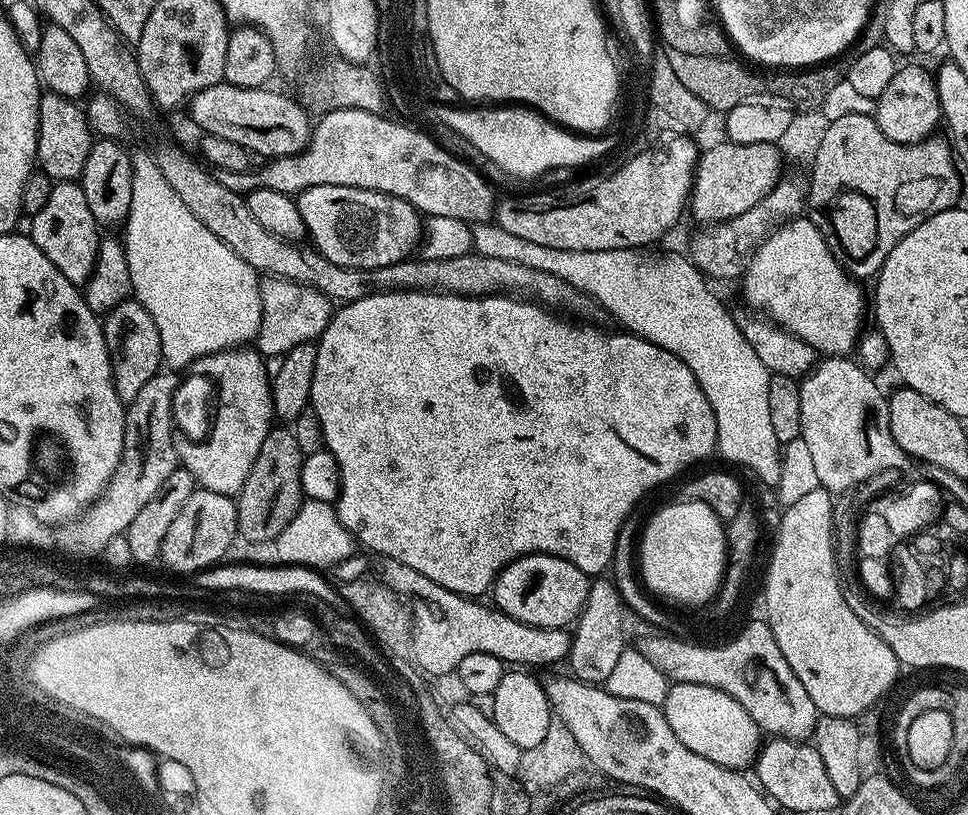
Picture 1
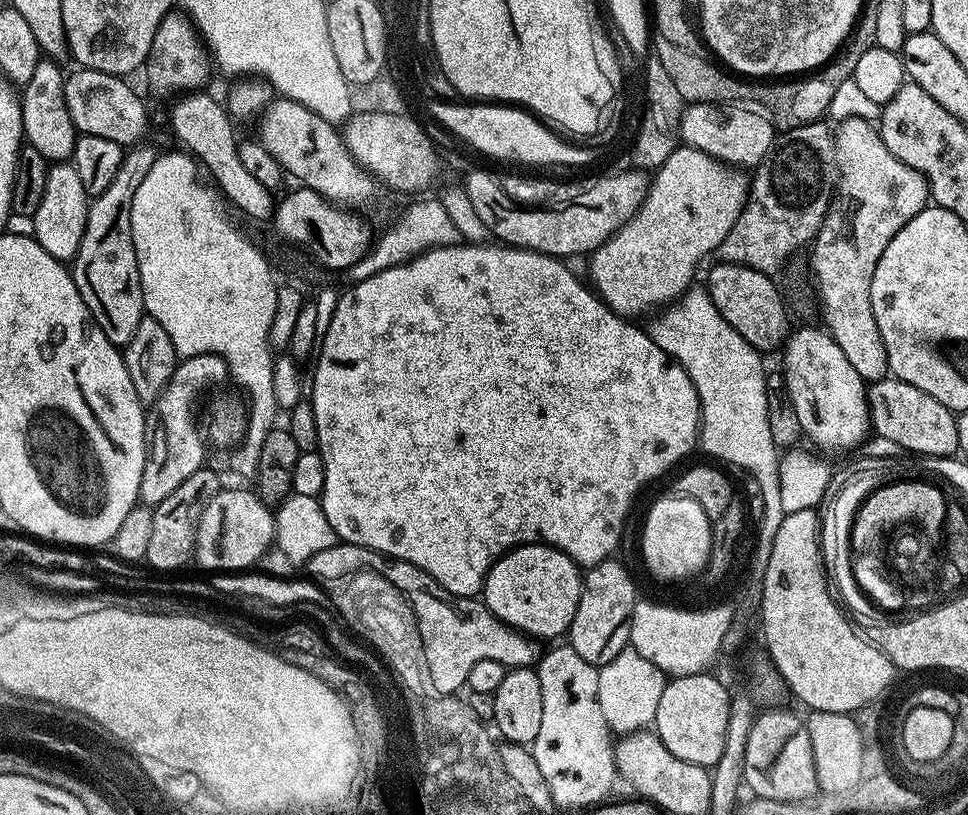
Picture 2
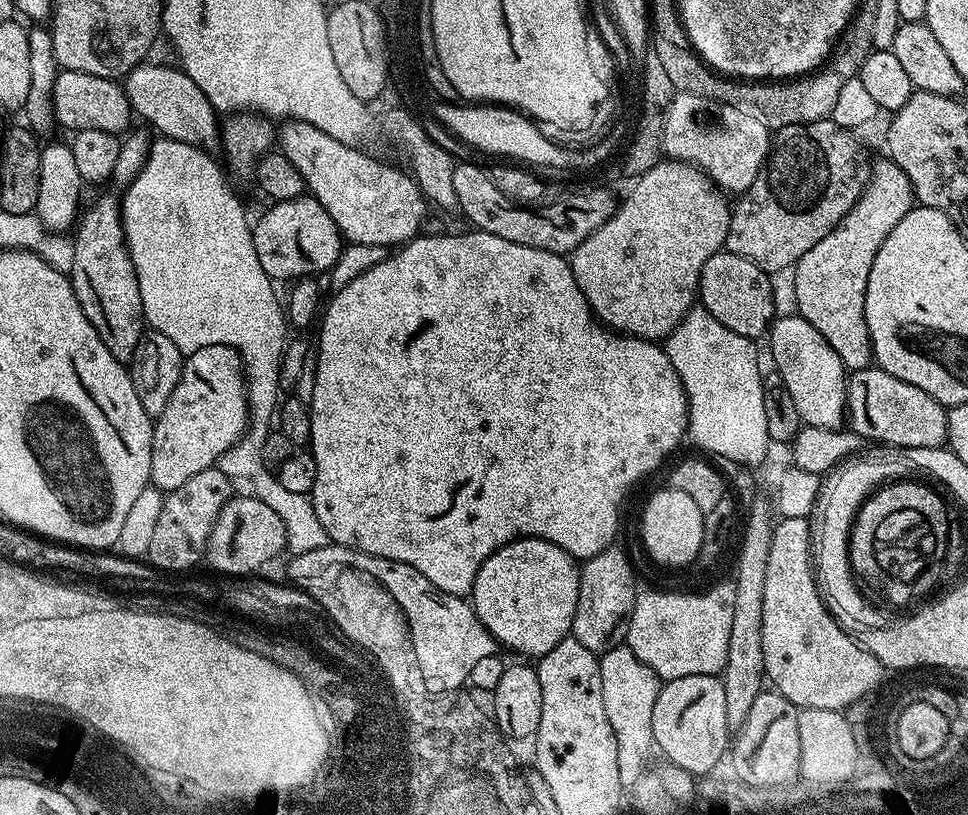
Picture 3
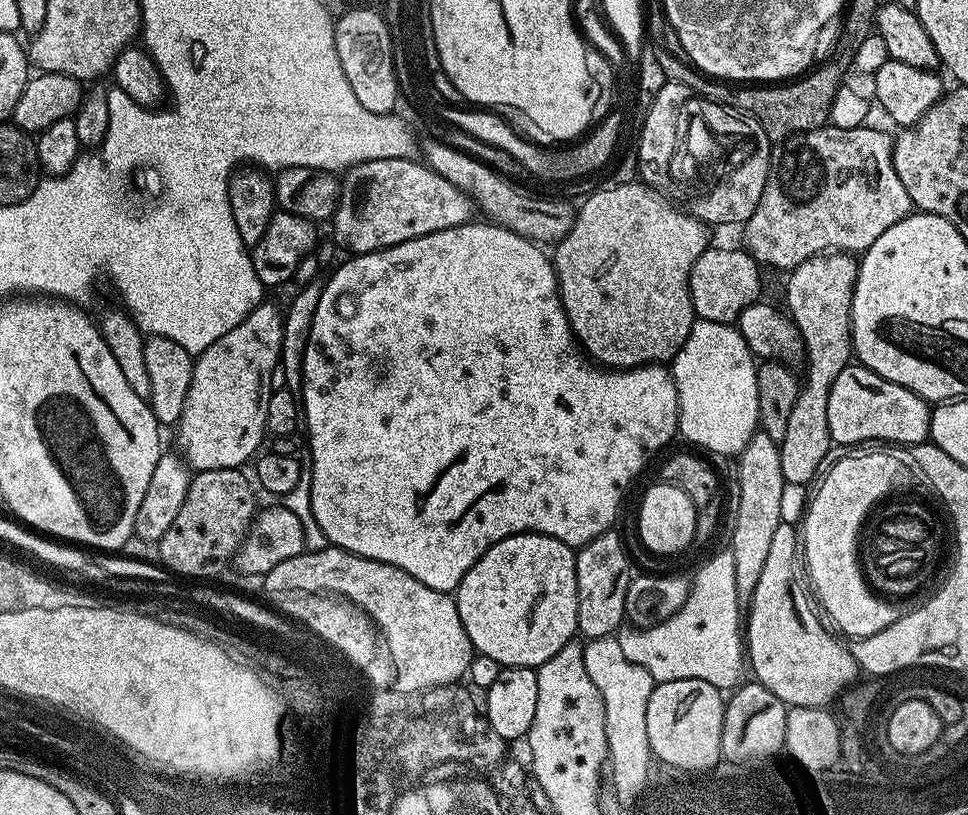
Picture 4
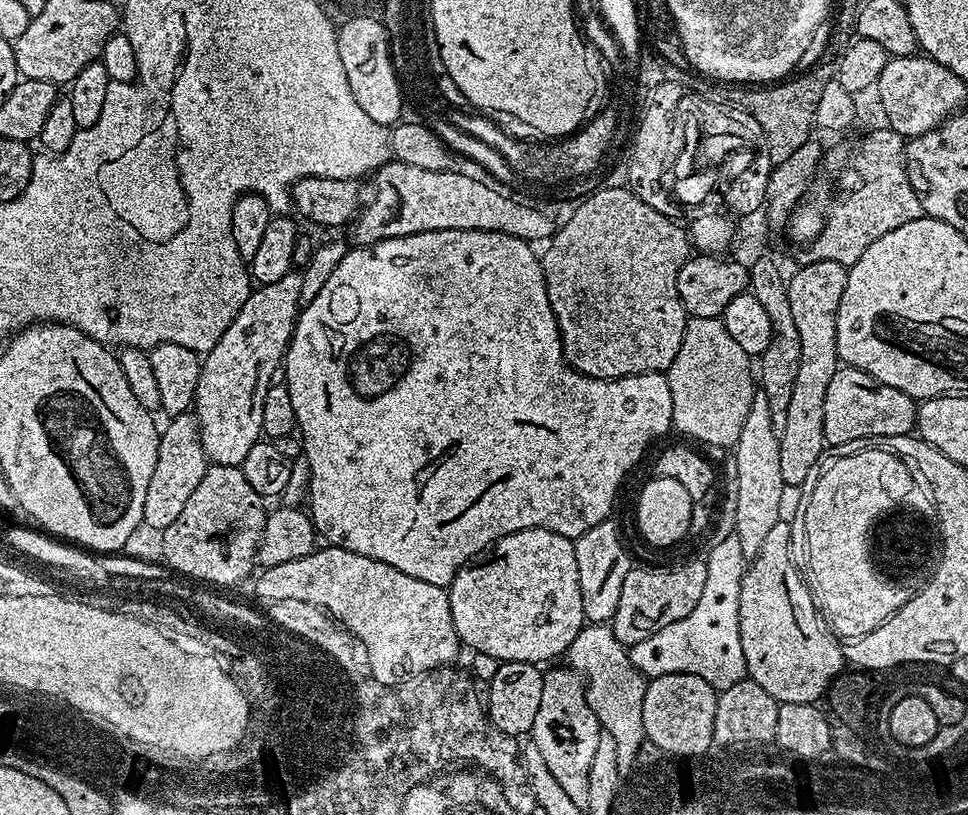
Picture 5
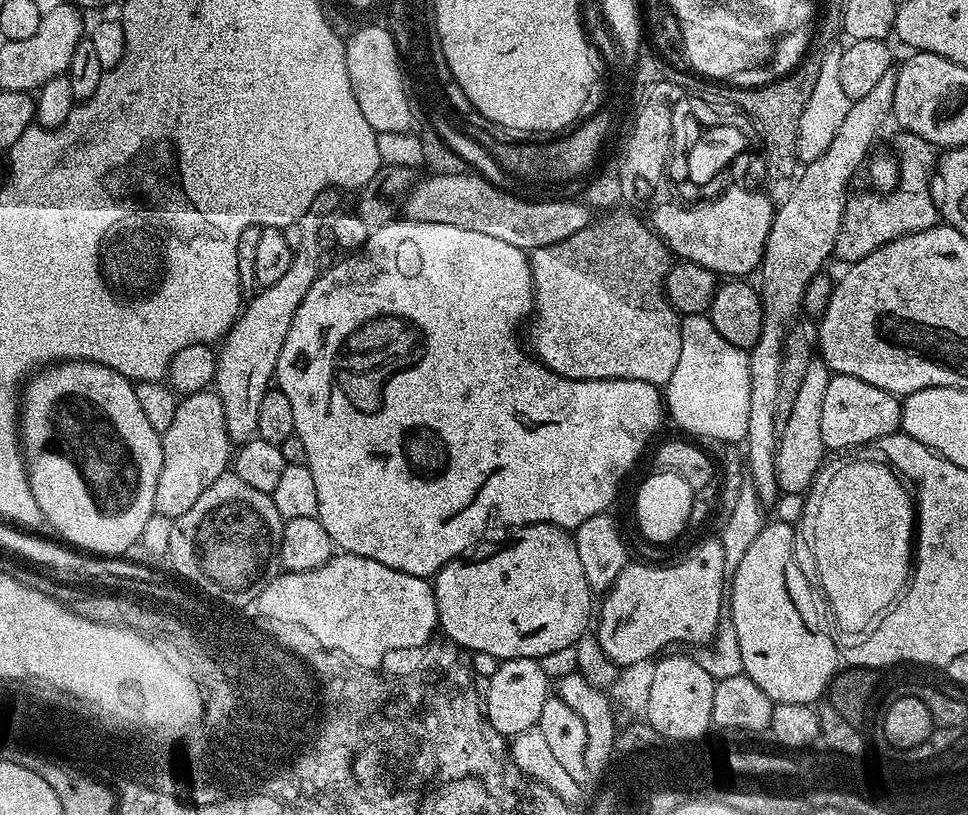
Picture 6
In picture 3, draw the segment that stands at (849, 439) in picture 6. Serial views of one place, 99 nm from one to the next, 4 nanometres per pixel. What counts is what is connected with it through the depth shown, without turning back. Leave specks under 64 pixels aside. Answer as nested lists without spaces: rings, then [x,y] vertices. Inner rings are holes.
[[[879,366],[855,369],[847,377],[844,398],[851,431],[869,442],[881,440],[893,444],[896,450],[942,448],[948,443],[948,408],[926,394],[926,390],[918,390],[918,386],[886,374]]]

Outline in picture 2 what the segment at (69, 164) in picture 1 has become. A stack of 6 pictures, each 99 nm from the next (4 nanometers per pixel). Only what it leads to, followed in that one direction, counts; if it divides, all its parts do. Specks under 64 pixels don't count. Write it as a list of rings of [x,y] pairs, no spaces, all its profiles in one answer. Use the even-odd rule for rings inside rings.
[[[41,58],[38,66],[34,66],[34,74],[30,74],[30,82],[22,86],[22,107],[24,118],[24,136],[27,147],[33,148],[47,162],[68,162],[73,159],[78,133],[70,116],[64,93],[65,73],[60,73],[61,65],[55,60]]]

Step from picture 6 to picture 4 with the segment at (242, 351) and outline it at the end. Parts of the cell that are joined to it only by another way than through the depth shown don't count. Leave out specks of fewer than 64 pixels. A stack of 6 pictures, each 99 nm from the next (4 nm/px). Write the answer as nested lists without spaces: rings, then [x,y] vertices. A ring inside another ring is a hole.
[[[262,302],[230,334],[222,334],[218,342],[195,357],[190,390],[186,390],[180,418],[174,425],[179,455],[182,460],[184,455],[183,463],[189,469],[205,472],[240,468],[261,451],[260,443],[266,437],[264,388],[273,387],[272,371],[278,363],[278,352],[272,344],[280,346],[283,342],[281,311],[268,303]]]

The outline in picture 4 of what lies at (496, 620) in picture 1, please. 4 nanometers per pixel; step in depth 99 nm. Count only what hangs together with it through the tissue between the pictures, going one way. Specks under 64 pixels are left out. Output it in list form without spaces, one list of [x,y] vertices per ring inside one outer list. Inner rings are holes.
[[[372,566],[370,574],[376,592],[370,609],[388,629],[392,651],[400,662],[404,683],[410,685],[410,693],[463,681],[472,664],[474,649],[458,614],[455,595],[418,582],[418,578],[406,574],[406,570],[398,566]]]

